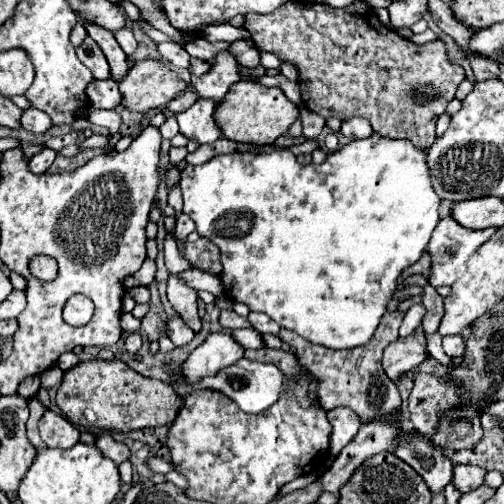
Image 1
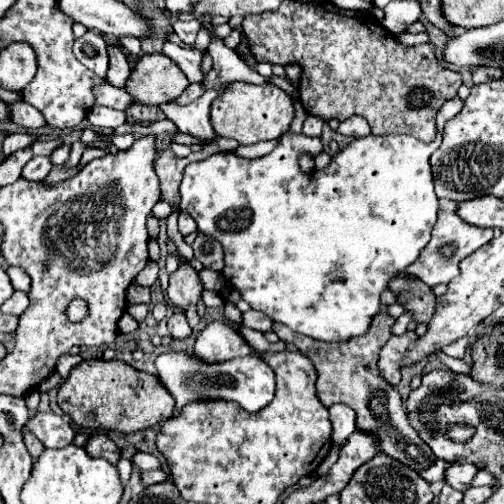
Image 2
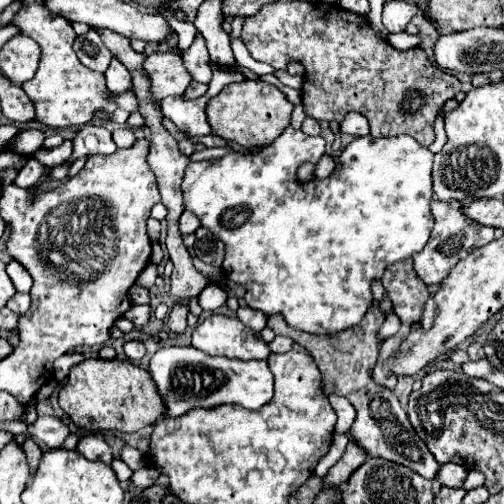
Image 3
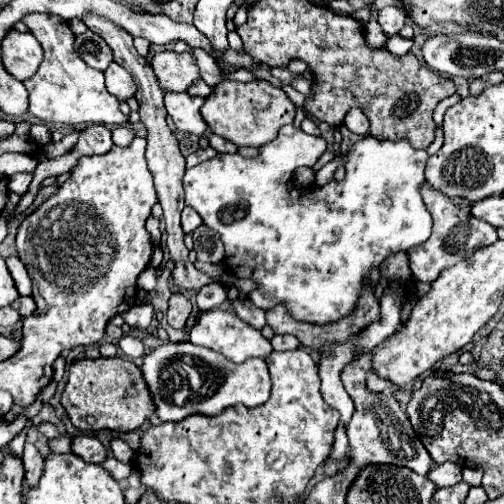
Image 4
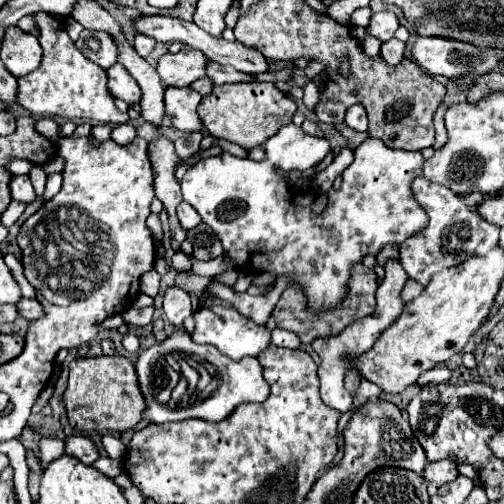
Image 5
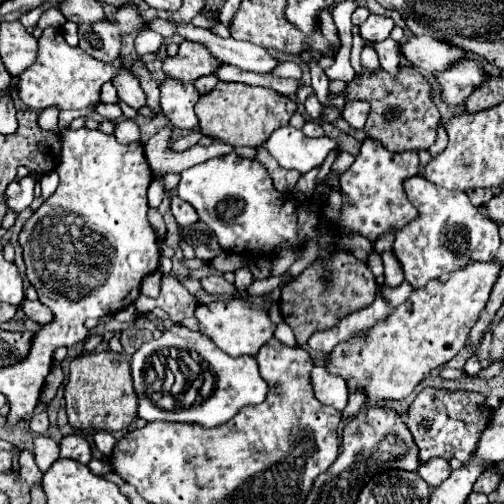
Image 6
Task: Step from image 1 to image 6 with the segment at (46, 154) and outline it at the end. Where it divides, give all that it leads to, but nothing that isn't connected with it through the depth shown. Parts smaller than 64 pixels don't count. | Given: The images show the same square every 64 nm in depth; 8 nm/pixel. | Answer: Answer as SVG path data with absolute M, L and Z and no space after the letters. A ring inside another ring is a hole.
M32 176L26 178L16 178L8 184L6 190L6 204L10 210L14 212L22 212L24 208L28 208L34 200L34 180Z

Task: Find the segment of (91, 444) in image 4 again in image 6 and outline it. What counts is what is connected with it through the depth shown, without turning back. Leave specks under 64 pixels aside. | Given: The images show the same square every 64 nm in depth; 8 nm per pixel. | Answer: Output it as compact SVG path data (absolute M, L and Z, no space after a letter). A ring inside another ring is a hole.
M64 436L60 442L60 456L62 458L72 458L82 464L88 464L92 460L92 448L86 438L82 436Z

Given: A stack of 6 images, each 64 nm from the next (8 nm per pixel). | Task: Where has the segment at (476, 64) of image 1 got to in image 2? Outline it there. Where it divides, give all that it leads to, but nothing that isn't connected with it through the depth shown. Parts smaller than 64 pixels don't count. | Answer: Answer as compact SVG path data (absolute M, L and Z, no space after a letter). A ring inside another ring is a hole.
M472 68L472 76L474 76L474 84L480 84L480 82L488 82L488 80L494 80L494 78L500 78L502 76L502 70L500 68Z

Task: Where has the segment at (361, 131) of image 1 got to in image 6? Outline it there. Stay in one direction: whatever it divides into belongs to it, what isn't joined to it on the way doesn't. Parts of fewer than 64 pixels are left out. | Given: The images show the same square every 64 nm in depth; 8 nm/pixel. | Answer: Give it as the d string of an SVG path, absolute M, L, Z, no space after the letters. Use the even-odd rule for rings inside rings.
M346 102L342 116L352 128L362 130L364 124L366 124L366 116L368 116L368 104L364 104L364 102Z

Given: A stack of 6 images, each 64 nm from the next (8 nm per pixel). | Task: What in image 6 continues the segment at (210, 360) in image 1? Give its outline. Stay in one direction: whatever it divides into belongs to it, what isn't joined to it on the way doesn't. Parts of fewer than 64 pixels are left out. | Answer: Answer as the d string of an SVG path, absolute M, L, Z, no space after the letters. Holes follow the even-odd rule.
M218 300L212 304L204 304L198 306L194 312L198 326L200 326L200 334L204 334L206 338L210 338L218 348L222 348L222 352L226 352L228 356L256 356L258 350L272 338L274 334L274 324L268 318L266 310L256 310L256 308L248 308L248 304L240 304L240 300Z

